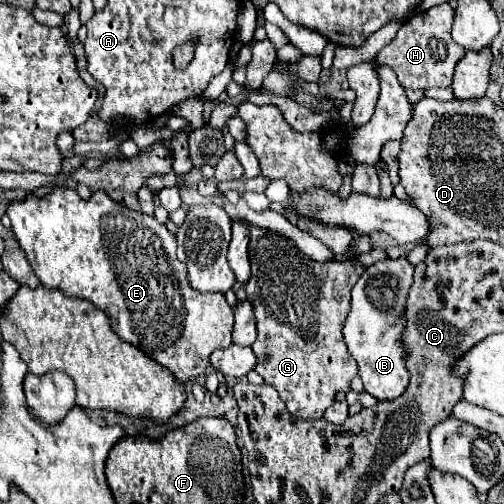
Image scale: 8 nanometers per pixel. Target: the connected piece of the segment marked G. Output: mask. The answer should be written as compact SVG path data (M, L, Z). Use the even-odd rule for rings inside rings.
M251 227L249 261L251 279L247 281L245 291L249 301L253 303L257 321L257 339L251 345L257 355L255 371L265 379L265 383L273 385L279 391L291 415L299 419L319 419L333 403L335 393L347 393L351 389L351 379L359 375L359 367L349 355L343 341L343 323L347 321L351 307L351 289L367 267L357 263L355 259L329 263L313 261L305 253L301 253L291 239L259 227Z

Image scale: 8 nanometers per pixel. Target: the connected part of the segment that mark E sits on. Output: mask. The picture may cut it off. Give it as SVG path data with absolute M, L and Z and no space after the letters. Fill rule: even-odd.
M55 187L43 197L29 193L27 199L11 203L7 215L21 249L45 287L57 287L69 297L81 297L101 307L123 341L139 347L145 355L171 369L181 383L203 375L211 353L233 343L235 317L225 295L219 291L201 293L191 287L187 269L175 255L175 237L167 227L157 223L155 217L115 203L105 191L95 191L89 201L85 201L69 187Z

